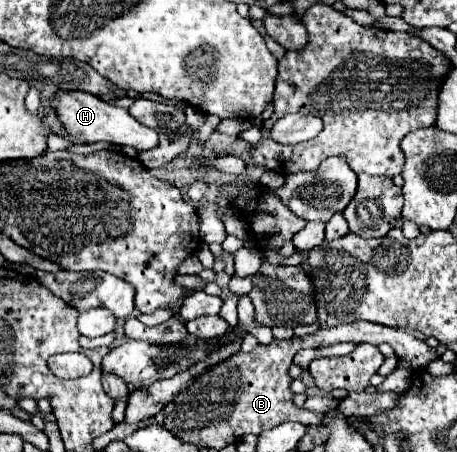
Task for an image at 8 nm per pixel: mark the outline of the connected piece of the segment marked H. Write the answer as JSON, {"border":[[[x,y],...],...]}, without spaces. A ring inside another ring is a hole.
{"border":[[[61,92],[51,100],[53,108],[57,110],[59,120],[67,128],[71,136],[75,136],[81,144],[93,144],[93,142],[109,142],[109,144],[127,144],[135,150],[151,150],[159,146],[159,134],[141,122],[137,122],[127,110],[117,108],[113,104],[103,102],[101,98],[87,94],[87,92]]]}

